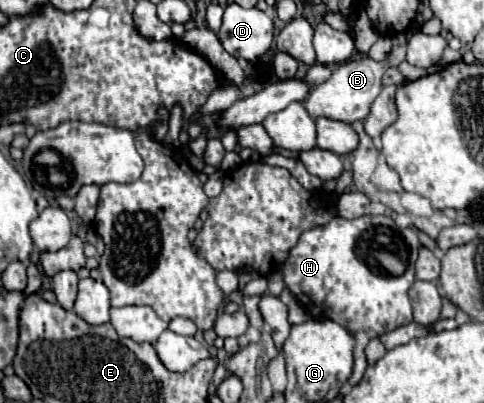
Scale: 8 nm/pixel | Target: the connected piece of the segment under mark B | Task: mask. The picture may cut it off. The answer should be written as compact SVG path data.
M407 42L402 46L394 46L386 59L386 62L376 62L370 60L368 56L358 56L354 60L346 60L342 64L338 64L332 72L332 76L318 84L312 94L306 98L304 106L308 110L308 114L312 118L318 116L326 116L332 120L342 120L342 122L356 122L356 120L366 120L366 116L370 114L370 106L374 102L374 98L382 92L382 76L388 68L396 67L406 58Z

